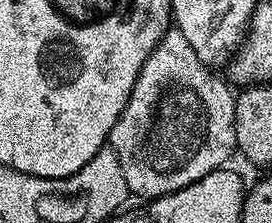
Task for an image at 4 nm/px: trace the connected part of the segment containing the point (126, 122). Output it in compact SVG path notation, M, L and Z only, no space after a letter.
M175 25L169 26L167 33L163 35L158 41L158 45L150 53L150 57L146 57L146 65L142 65L142 73L138 73L138 81L134 81L134 89L110 136L110 146L114 149L114 153L118 153L118 165L122 165L122 174L126 176L126 185L135 198L137 195L138 198L144 199L143 201L151 201L174 193L183 187L189 187L194 181L206 177L206 173L221 170L227 164L224 162L234 155L236 151L236 95L233 88L221 76L220 80L212 71L215 70L209 64L204 63L198 57L198 53L194 53L194 45L190 45L190 41L186 41L186 37L182 37L182 33Z

